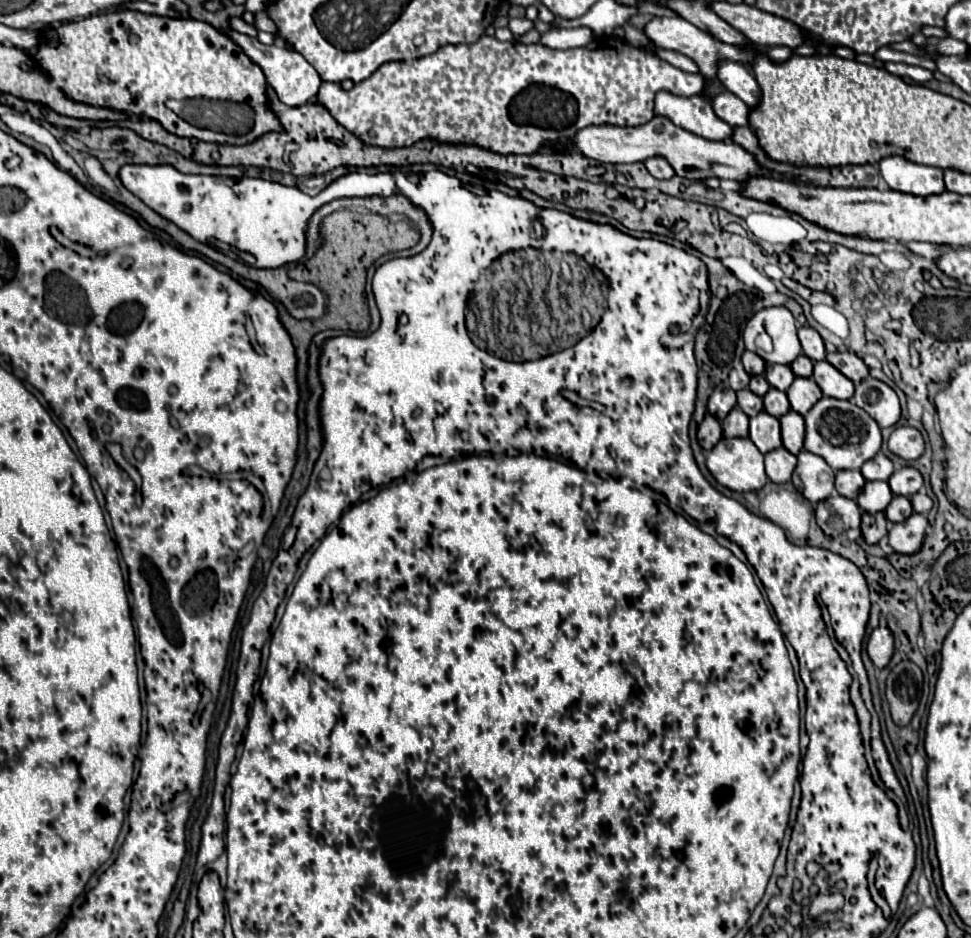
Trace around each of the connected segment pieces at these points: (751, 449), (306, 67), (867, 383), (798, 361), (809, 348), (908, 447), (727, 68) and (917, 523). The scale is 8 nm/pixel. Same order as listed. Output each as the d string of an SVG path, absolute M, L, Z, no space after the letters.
M723 438L707 456L713 478L735 492L761 490L767 484L763 454L749 438Z
M229 30L227 34L233 38L233 42L237 42L237 44L245 50L245 54L247 54L255 64L261 66L261 70L263 70L263 74L265 74L269 86L277 92L277 96L279 96L279 100L281 100L283 104L287 104L287 106L303 106L303 104L315 100L315 96L317 96L317 92L319 92L319 86L321 86L321 78L319 78L317 70L315 70L299 52L289 50L289 48L285 48L285 46L279 46L279 44L265 46L265 44L261 44L257 38L251 38L251 36L233 32L233 30Z
M867 376L855 388L855 404L861 406L881 428L895 426L901 416L899 396L885 382Z
M799 354L793 362L791 362L791 370L795 376L805 376L809 378L813 374L813 362L805 356L805 354Z
M801 326L799 328L799 340L801 340L801 346L803 346L803 352L813 360L813 362L819 362L819 360L825 360L825 346L823 346L823 338L819 336L819 332L811 326Z
M897 426L889 436L889 450L903 460L919 458L923 454L923 448L925 448L923 436L917 428Z
M719 60L717 62L717 78L729 92L739 96L747 106L753 108L759 102L761 94L759 94L757 80L745 64L733 62L733 60Z
M913 512L905 522L889 526L889 546L901 554L913 554L921 548L925 538L927 518L923 514Z

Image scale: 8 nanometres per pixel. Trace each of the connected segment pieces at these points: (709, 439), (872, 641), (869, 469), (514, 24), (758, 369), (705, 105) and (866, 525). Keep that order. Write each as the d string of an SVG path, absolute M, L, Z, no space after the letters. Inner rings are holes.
M707 414L705 420L703 420L701 426L699 426L699 432L697 432L697 440L699 440L701 448L703 448L705 452L709 452L721 438L723 438L723 430L721 430L719 420L713 418L711 414Z
M879 626L871 632L867 642L867 654L877 668L885 668L893 656L893 634L887 626Z
M879 452L875 458L863 464L861 474L867 480L887 480L893 474L893 462L883 452Z
M511 18L509 20L509 30L513 32L515 40L519 40L523 34L527 34L533 28L535 28L535 24L531 20L527 20L527 18Z
M745 350L745 354L743 354L743 366L745 366L745 370L749 370L749 376L765 372L765 360L749 350Z
M667 90L655 96L655 114L669 118L675 126L707 140L729 138L733 128L715 116L711 104L703 96L677 96Z
M883 512L877 514L863 514L861 532L867 544L877 544L887 534L887 518Z

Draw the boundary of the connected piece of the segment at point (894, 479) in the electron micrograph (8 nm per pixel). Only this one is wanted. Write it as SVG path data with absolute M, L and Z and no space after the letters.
M911 466L897 470L889 478L889 488L893 490L893 494L899 494L899 496L913 496L915 492L919 492L921 486L923 486L923 476L919 474L917 468L911 468Z

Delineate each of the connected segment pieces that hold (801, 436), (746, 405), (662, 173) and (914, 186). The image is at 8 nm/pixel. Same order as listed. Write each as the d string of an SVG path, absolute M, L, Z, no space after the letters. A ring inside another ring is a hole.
M789 412L785 416L779 418L781 422L781 438L783 438L783 446L791 452L791 454L799 454L803 450L803 440L805 440L805 422L803 416L797 412Z
M749 388L737 392L737 406L739 406L747 416L757 416L759 412L763 412L763 400L761 400L761 396L753 394Z
M647 158L645 166L659 180L669 180L675 176L675 170L669 166L669 162L665 158Z
M889 156L879 162L879 172L891 190L929 196L945 190L943 170L923 164L913 164L901 156Z

